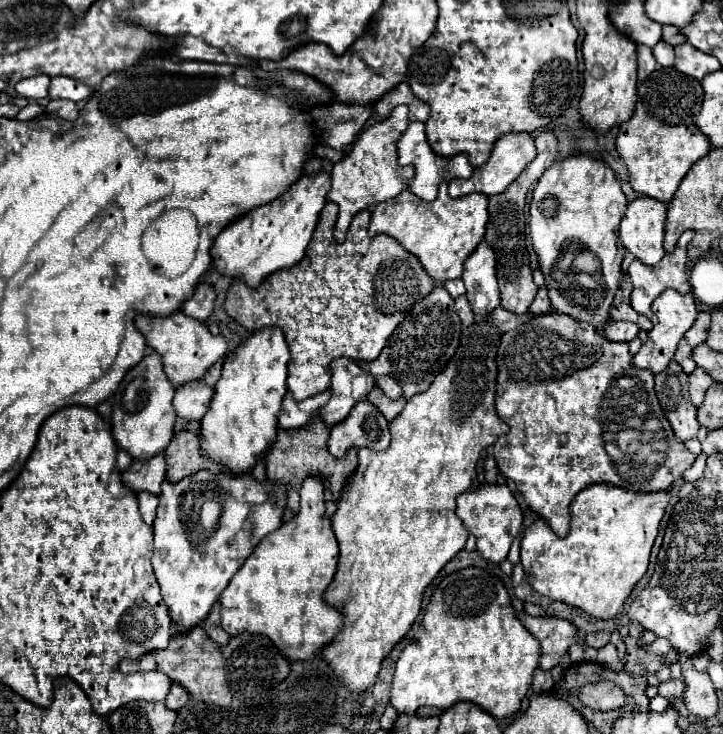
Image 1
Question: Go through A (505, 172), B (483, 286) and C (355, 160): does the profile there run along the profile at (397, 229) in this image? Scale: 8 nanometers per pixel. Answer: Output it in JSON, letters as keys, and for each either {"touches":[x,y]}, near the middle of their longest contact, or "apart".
{"A":{"touches":[464,194]},"B":{"touches":[467,256]},"C":{"touches":[389,199]}}

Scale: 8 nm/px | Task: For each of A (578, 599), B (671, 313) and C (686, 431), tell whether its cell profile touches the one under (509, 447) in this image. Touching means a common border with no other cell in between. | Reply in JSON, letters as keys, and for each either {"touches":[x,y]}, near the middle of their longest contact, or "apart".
{"A":{"touches":[584,488]},"B":{"touches":[641,368]},"C":{"touches":[663,411]}}

